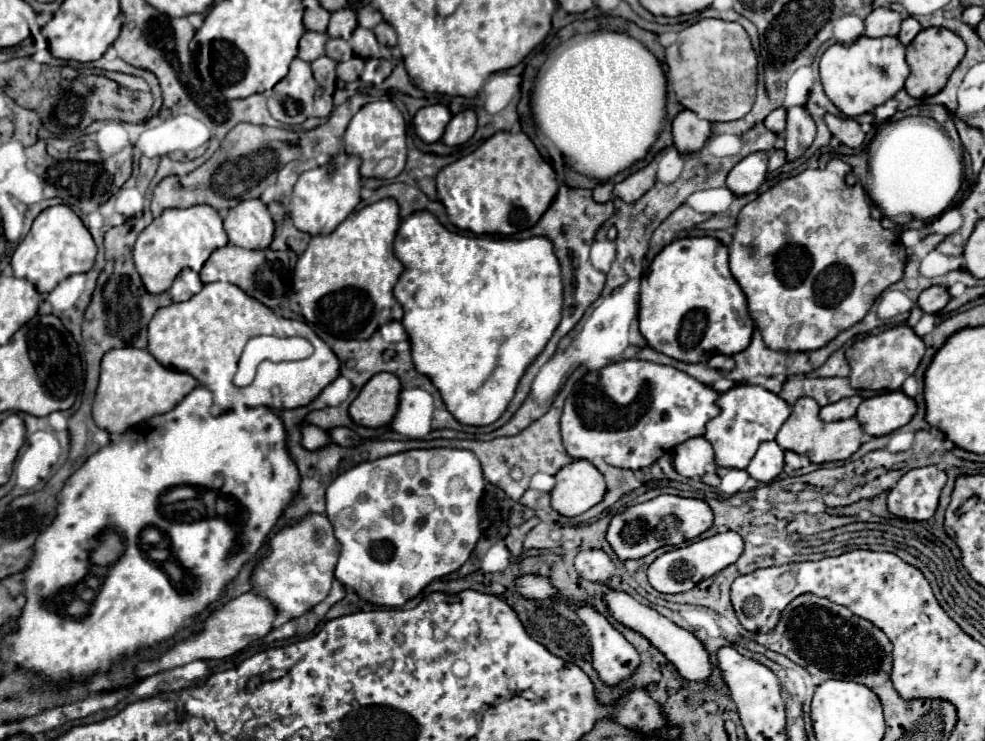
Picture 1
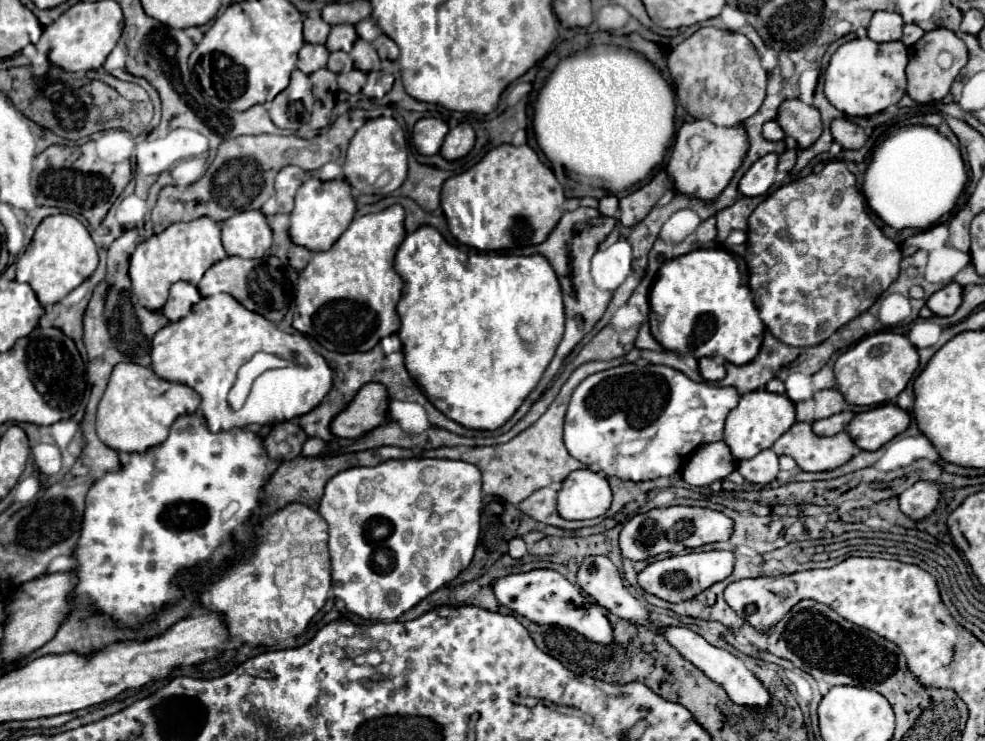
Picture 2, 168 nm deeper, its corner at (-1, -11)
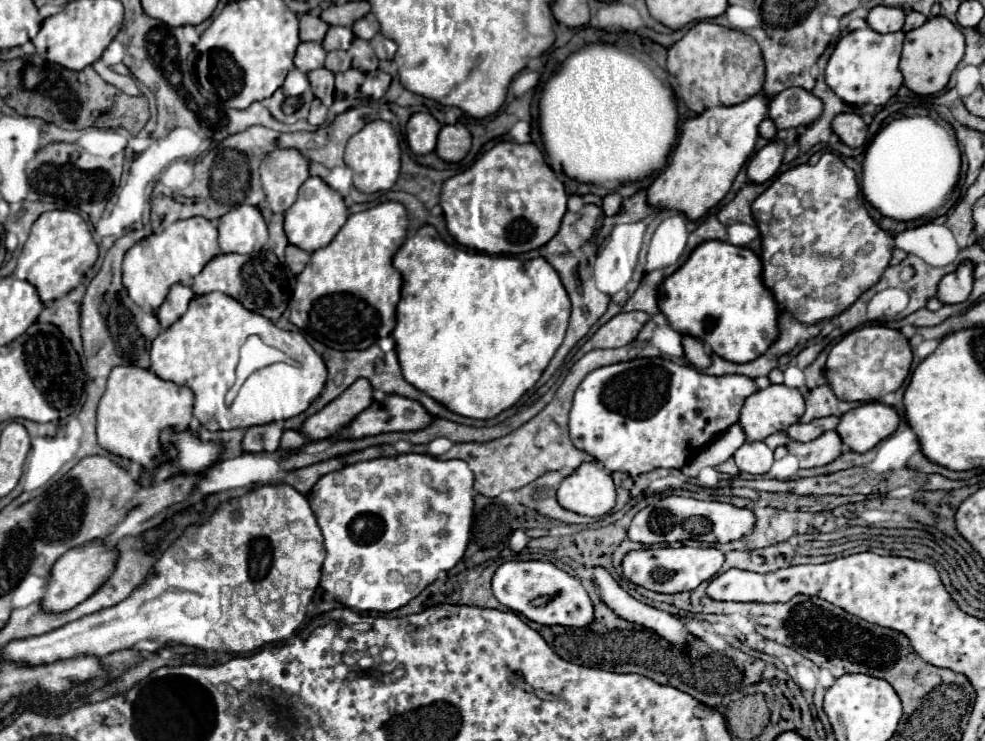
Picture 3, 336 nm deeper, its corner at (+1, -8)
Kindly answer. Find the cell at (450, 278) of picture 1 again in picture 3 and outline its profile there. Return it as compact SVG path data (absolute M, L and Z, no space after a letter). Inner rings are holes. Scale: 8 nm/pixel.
M423 225L413 237L409 237L401 245L401 249L393 257L393 265L395 265L395 269L399 269L403 273L403 279L405 279L403 289L401 289L401 301L397 305L397 325L393 329L393 337L397 343L395 351L399 357L403 377L411 385L415 385L419 391L427 393L429 397L433 397L435 401L439 401L441 405L445 405L449 411L453 411L457 415L473 417L473 419L489 419L489 417L495 417L501 411L509 409L511 405L515 405L521 399L521 395L525 391L529 391L539 381L539 377L545 371L545 367L549 365L551 357L555 355L555 351L563 343L563 337L565 337L565 331L569 325L569 315L571 315L571 301L569 301L569 295L567 295L559 275L555 273L555 269L547 261L543 261L543 257L524 261L505 254L467 253L467 251L447 245L439 237L435 227Z

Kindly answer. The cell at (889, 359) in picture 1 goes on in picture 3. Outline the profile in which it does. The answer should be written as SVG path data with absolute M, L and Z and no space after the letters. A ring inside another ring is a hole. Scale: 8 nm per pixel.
M865 325L833 345L825 365L825 377L841 401L877 401L903 385L911 361L913 353L901 331L883 325Z

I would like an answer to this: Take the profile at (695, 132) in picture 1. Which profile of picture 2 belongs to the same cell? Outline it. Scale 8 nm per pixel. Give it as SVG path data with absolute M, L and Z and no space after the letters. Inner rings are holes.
M705 120L687 122L677 132L677 140L675 140L671 160L667 164L667 172L673 178L677 192L695 194L695 196L701 196L703 200L713 200L713 196L717 196L717 192L721 192L725 188L725 184L729 184L735 170L741 166L747 148L749 148L749 142L747 142L747 134L745 134L743 126L717 128ZM695 134L699 134L707 140L707 144L699 150L699 154L695 154L689 146L689 140Z

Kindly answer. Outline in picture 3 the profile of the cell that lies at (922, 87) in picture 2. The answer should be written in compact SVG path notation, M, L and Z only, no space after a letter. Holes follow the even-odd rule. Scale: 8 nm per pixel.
M947 17L927 19L921 27L905 33L903 53L899 69L905 77L905 87L917 95L933 95L947 87L951 73L965 53L965 37L959 25L951 23Z

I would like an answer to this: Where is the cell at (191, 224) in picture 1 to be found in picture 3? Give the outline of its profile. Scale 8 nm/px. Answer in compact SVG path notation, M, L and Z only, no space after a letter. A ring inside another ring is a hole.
M191 217L185 221L173 223L159 235L151 235L137 245L133 245L123 259L123 285L129 297L143 309L143 311L157 311L159 305L165 301L169 287L175 283L193 285L195 275L217 257L217 227L205 217Z

